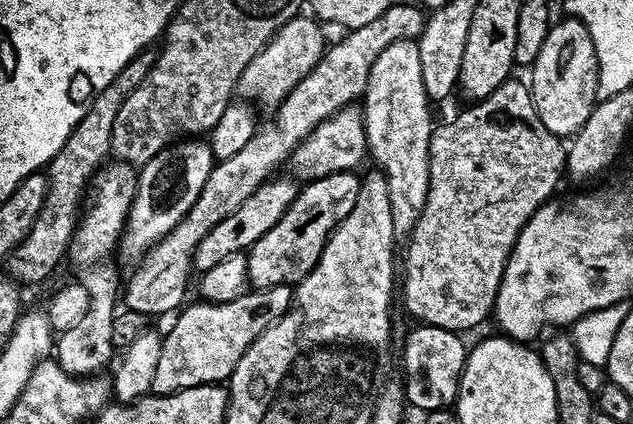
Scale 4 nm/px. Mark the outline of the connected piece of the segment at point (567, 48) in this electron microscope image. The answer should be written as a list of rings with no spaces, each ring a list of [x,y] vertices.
[[[567,17],[553,24],[548,33],[548,37],[544,37],[544,45],[540,45],[540,53],[536,57],[536,61],[529,68],[528,86],[530,96],[534,98],[534,108],[540,117],[540,121],[544,121],[544,125],[553,135],[559,137],[573,137],[577,135],[579,129],[584,125],[584,121],[588,121],[588,117],[592,113],[594,104],[598,99],[598,62],[596,61],[596,49],[592,45],[592,37],[588,33],[588,29],[581,23],[579,19]]]

